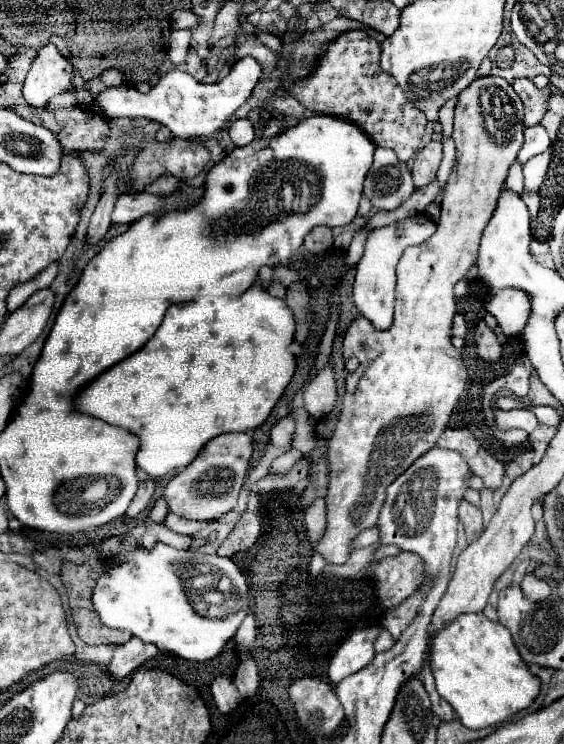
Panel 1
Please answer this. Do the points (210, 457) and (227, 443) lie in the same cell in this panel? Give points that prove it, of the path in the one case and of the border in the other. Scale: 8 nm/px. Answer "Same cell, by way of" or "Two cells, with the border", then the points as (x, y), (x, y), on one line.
Same cell, by way of (214, 445)

